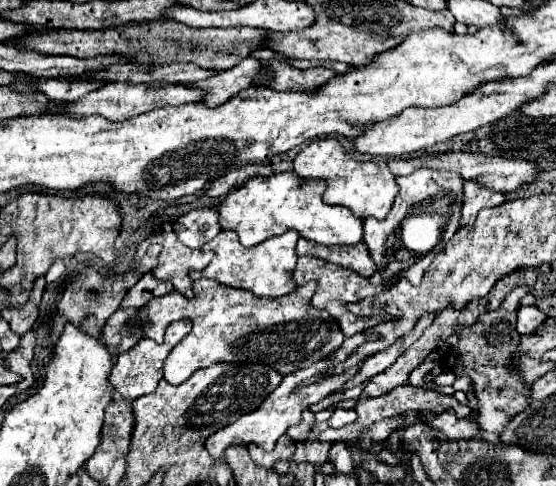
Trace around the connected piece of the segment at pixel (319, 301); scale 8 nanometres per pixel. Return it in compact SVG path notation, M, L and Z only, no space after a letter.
M302 256L298 258L294 270L292 270L292 280L296 284L302 284L302 282L310 282L310 280L316 280L318 286L316 286L316 292L310 300L310 304L314 308L320 308L320 310L326 310L334 320L338 318L344 318L344 310L346 308L346 302L360 302L362 298L372 298L380 292L380 288L374 288L368 284L368 278L362 278L362 276L354 276L354 272L346 272L346 268L338 266L338 264L332 264L332 262L324 262L324 260L318 260L318 258L310 258L310 256Z

